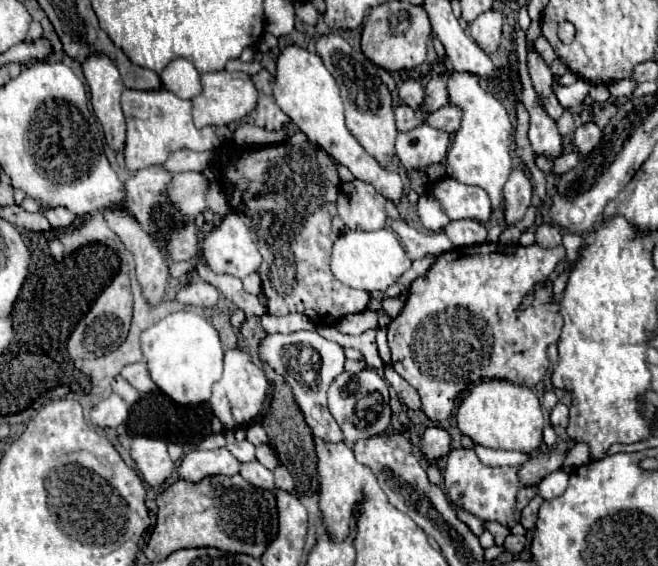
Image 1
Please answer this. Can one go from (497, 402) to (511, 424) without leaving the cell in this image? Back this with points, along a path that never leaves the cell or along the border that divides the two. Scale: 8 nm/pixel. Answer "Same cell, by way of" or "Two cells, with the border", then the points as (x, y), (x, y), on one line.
Same cell, by way of (502, 416)

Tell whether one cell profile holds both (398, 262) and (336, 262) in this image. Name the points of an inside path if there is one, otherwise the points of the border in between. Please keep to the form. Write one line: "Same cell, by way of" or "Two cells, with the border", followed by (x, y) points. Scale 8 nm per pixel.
Same cell, by way of (367, 258)

